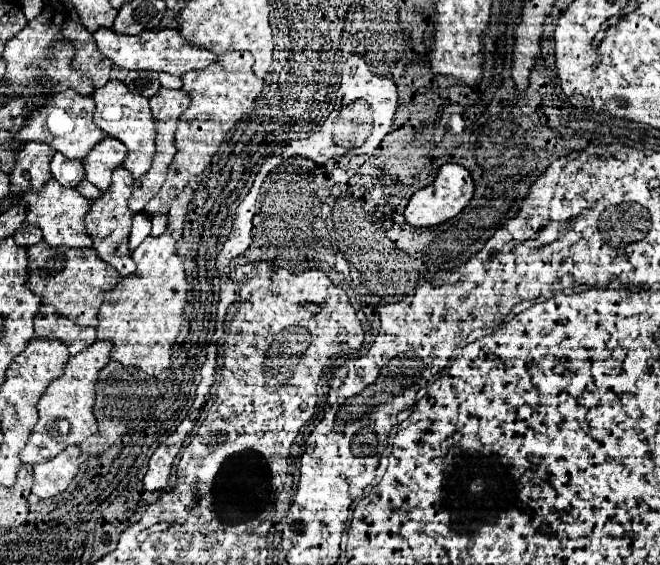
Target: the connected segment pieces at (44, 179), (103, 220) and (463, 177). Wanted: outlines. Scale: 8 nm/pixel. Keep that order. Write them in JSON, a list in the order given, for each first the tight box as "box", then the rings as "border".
[{"box":[10,143,56,197],"border":[[[26,143],[10,175],[10,197],[18,197],[30,189],[42,189],[52,179],[50,161],[54,153],[56,149],[46,143]]]},{"box":[86,167,136,277],"border":[[[118,167],[114,171],[114,175],[112,175],[110,189],[106,193],[102,193],[102,197],[98,201],[92,201],[92,209],[86,215],[86,229],[94,239],[94,249],[98,251],[102,261],[106,261],[114,269],[118,269],[118,273],[122,277],[128,277],[136,269],[136,263],[130,257],[130,247],[128,247],[128,237],[130,237],[130,229],[132,229],[132,217],[136,215],[128,207],[132,187],[134,187],[134,177],[124,167]]]},{"box":[404,163,474,227],"border":[[[446,163],[444,167],[440,167],[440,173],[430,187],[424,187],[412,195],[404,211],[404,217],[414,227],[434,227],[456,217],[470,203],[472,195],[474,195],[474,183],[472,183],[470,173],[462,165]]]}]

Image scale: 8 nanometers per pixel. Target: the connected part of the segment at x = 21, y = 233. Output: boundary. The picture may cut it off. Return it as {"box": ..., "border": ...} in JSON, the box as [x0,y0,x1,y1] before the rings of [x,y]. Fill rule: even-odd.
{"box":[14,223,42,245],"border":[[[24,223],[24,225],[20,225],[20,229],[14,233],[14,241],[16,241],[16,245],[34,245],[34,243],[42,241],[42,231],[38,229],[38,225]]]}

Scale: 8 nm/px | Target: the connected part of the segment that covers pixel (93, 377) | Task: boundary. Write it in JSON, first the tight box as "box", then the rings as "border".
{"box":[20,339,114,465],"border":[[[98,339],[94,345],[86,347],[86,351],[80,351],[78,355],[70,357],[64,373],[46,387],[44,395],[38,401],[40,421],[36,423],[34,433],[30,435],[26,447],[20,453],[22,463],[36,465],[50,461],[52,457],[62,453],[68,445],[80,445],[86,437],[98,431],[98,423],[94,417],[94,399],[96,399],[94,385],[98,383],[100,371],[110,363],[112,345],[114,343],[110,339]]]}

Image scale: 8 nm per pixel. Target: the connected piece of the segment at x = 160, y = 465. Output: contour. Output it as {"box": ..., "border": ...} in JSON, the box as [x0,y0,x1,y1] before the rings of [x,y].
{"box":[144,423,192,491],"border":[[[192,423],[190,425],[182,425],[178,427],[178,431],[174,435],[170,435],[152,455],[150,465],[148,465],[148,473],[144,477],[144,489],[146,491],[160,491],[166,489],[168,481],[170,481],[170,473],[172,473],[172,463],[174,457],[178,455],[186,435],[192,431]]]}

